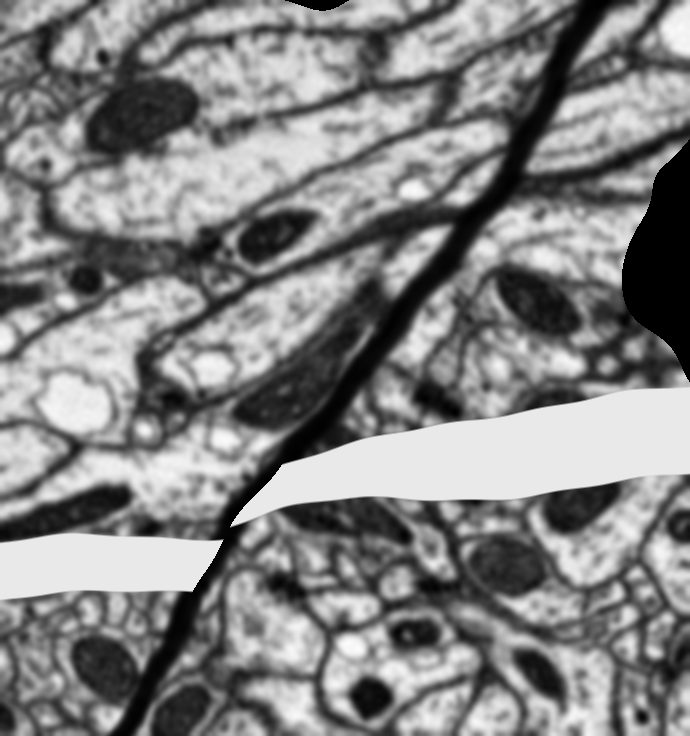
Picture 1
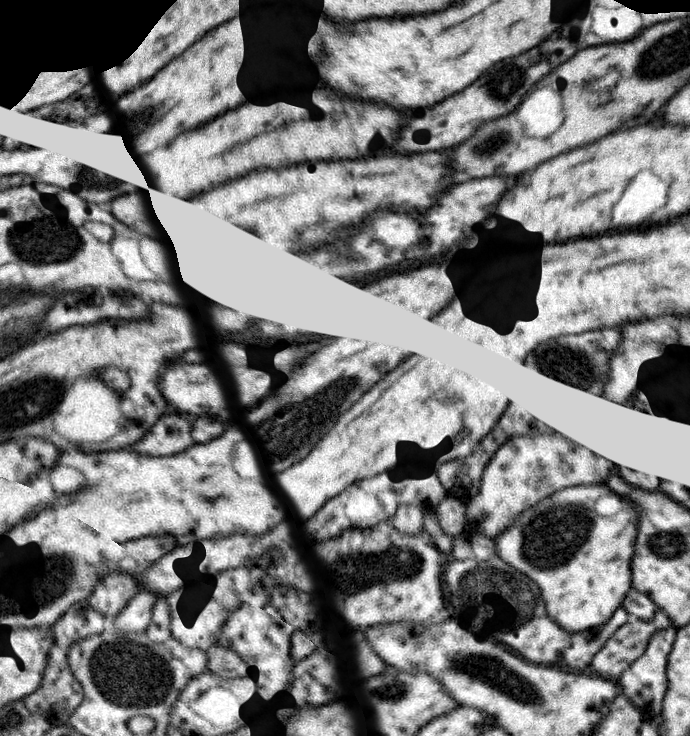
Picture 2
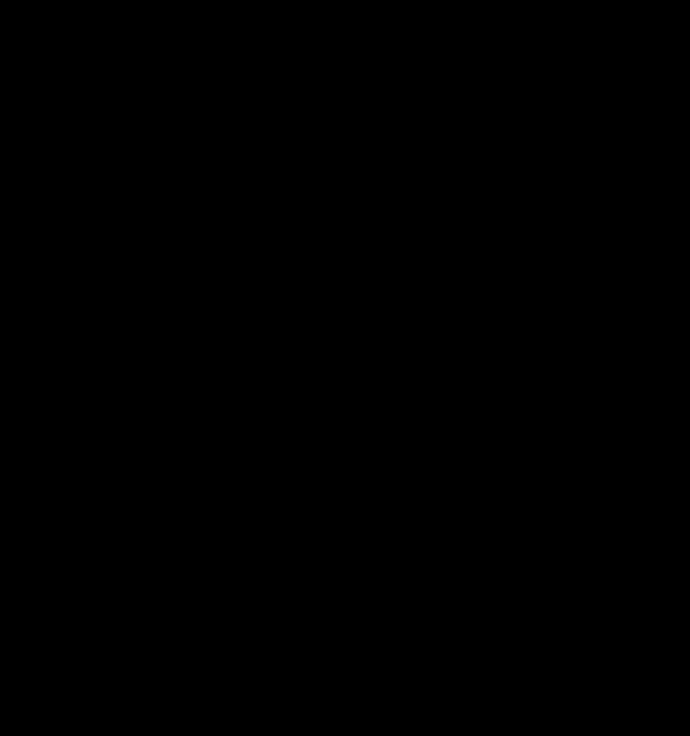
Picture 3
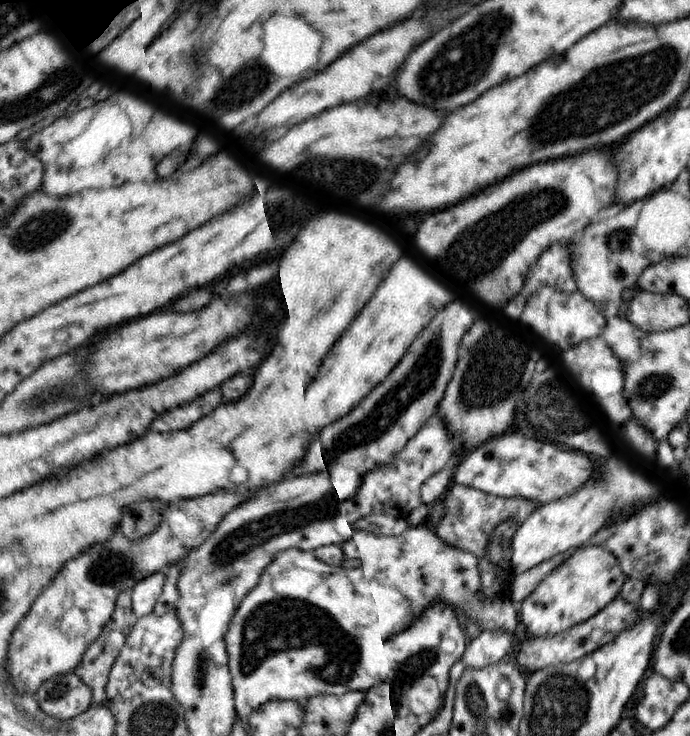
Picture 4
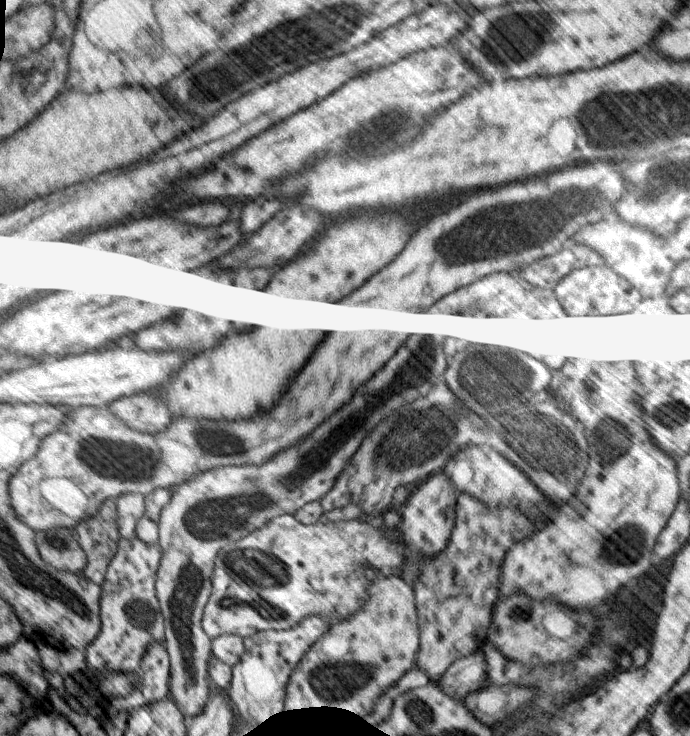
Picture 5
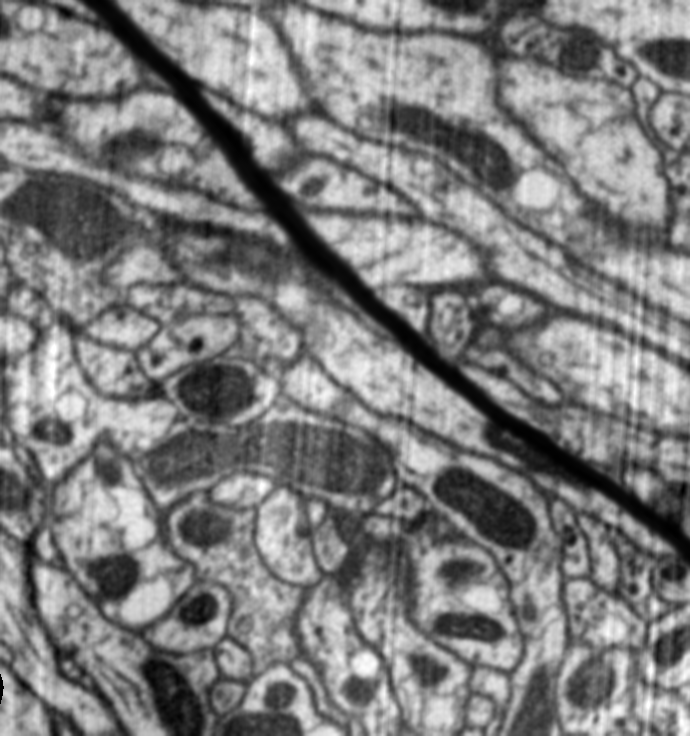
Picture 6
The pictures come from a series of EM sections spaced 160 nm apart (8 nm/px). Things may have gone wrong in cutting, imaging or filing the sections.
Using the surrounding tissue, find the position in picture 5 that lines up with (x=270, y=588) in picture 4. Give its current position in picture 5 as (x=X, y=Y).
(x=248, y=539)

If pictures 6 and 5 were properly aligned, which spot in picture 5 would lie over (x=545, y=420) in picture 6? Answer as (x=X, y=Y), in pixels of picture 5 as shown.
(x=134, y=370)

